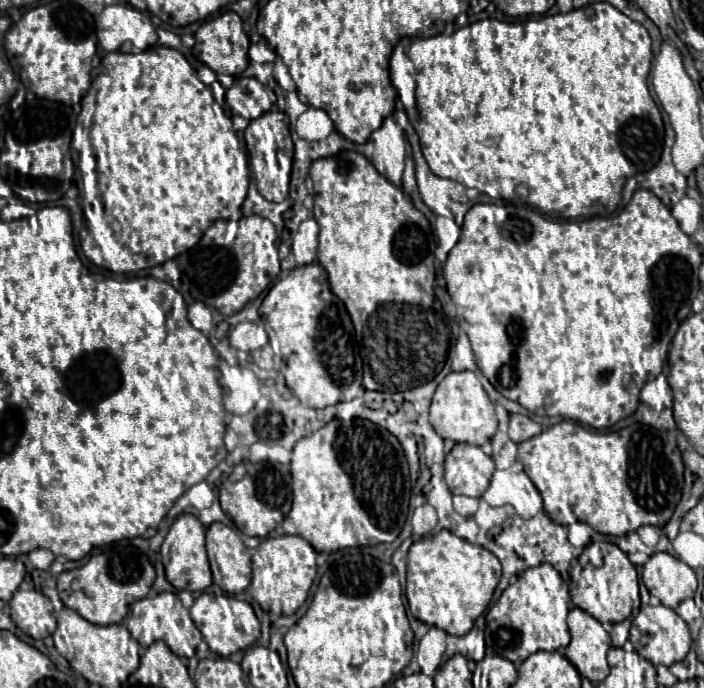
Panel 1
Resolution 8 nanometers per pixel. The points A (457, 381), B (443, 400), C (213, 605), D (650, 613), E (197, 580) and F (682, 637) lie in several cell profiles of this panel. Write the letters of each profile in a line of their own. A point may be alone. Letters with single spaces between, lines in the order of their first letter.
A B
C
D F
E

